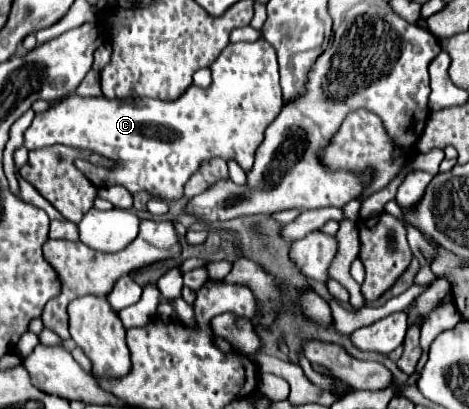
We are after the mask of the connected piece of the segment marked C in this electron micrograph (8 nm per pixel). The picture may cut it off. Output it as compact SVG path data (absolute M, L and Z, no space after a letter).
M262 37L256 39L254 43L230 43L222 55L214 61L214 65L210 67L212 69L212 85L206 87L206 89L198 89L196 85L188 87L184 95L180 95L176 101L160 101L160 99L106 99L106 97L80 97L80 95L70 95L66 99L62 99L60 103L56 103L56 107L50 107L48 111L44 113L36 113L32 125L24 131L24 147L26 149L38 149L38 147L50 147L50 145L68 145L68 147L74 147L74 149L88 149L92 153L98 153L100 157L106 157L115 162L115 167L104 171L94 171L94 165L89 162L77 159L75 160L76 167L86 175L86 179L96 185L96 187L106 187L106 185L122 185L126 187L130 193L138 193L138 191L148 191L152 197L158 197L158 199L164 199L164 201L170 201L170 199L182 199L182 187L186 185L186 181L198 171L198 167L204 163L204 161L210 161L210 159L224 159L224 161L236 161L246 173L252 169L252 163L254 163L254 153L258 149L258 145L262 143L264 139L264 129L272 123L272 119L276 119L276 115L280 113L284 101L282 101L282 91L280 91L280 75L278 75L278 61L276 61L276 51L272 49L272 45L268 45Z

